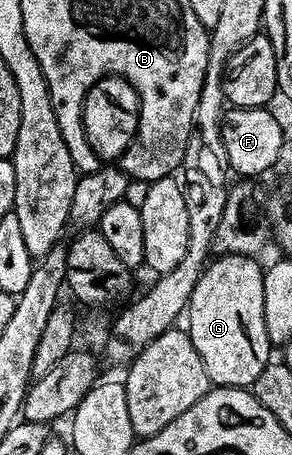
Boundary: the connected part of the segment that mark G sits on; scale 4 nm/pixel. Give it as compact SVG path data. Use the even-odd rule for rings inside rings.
M222 254L213 257L194 284L194 292L188 301L186 329L194 348L198 348L198 356L202 356L202 364L206 364L208 380L213 387L251 387L252 382L258 380L258 372L262 372L262 368L266 368L273 357L274 347L266 336L262 300L265 267L259 266L256 261L255 257L246 254Z

